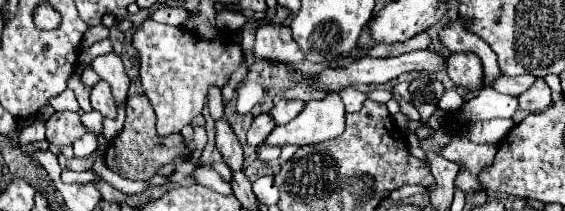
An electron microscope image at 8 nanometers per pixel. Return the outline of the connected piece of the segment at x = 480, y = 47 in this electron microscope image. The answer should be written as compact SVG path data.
M454 22L452 26L444 28L440 32L440 40L450 52L474 52L482 64L484 64L484 86L492 86L492 82L502 76L502 70L498 66L498 58L494 50L476 34L464 30L460 22Z

